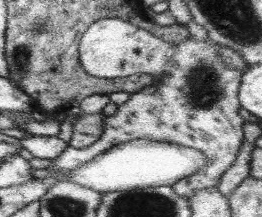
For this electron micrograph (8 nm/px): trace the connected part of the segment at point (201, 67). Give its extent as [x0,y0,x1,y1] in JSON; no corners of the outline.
[48,17,245,200]

